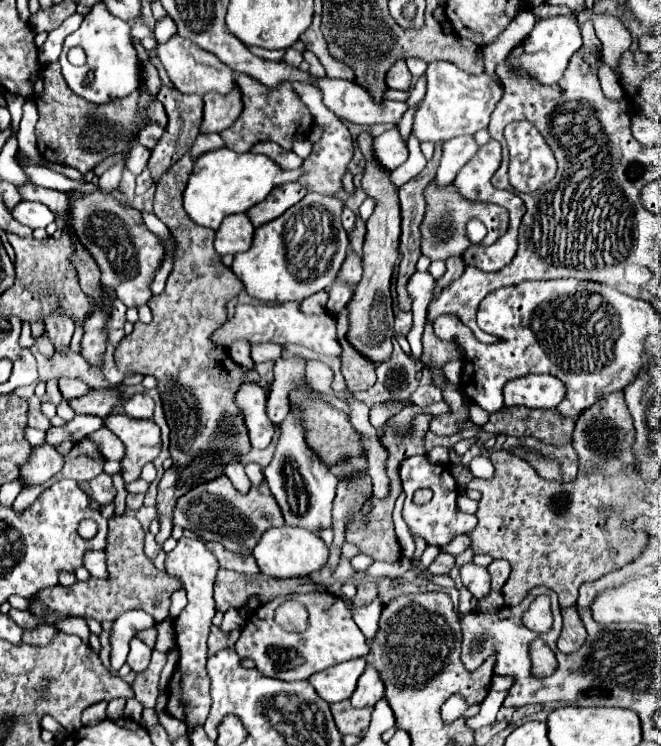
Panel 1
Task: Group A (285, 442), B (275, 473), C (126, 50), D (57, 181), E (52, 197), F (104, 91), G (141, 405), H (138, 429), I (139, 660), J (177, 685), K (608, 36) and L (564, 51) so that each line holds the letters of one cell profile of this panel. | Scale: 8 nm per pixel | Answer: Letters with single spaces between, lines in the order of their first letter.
A B
C F
D
E
G
H
I
J
K
L

